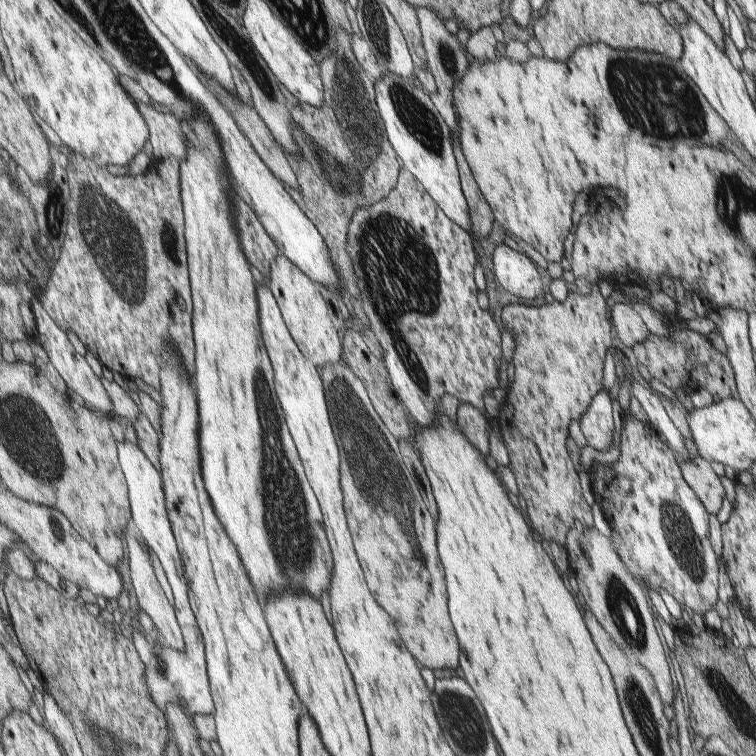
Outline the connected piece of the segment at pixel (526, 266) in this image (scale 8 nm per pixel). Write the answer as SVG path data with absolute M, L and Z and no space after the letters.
M501 244L495 246L491 260L493 274L503 290L525 300L543 295L541 276L525 254Z

